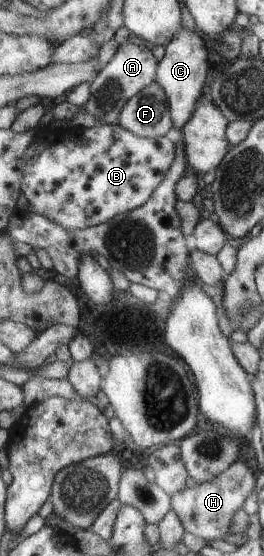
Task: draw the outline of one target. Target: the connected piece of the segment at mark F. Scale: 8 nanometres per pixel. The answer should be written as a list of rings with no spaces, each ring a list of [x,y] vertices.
[[[152,81],[130,97],[118,115],[118,126],[142,138],[165,136],[172,130],[164,91]]]

